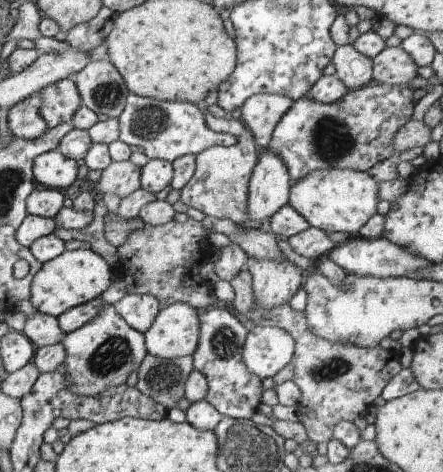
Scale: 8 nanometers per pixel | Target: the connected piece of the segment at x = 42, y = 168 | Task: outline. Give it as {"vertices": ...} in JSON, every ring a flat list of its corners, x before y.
{"vertices":[[49,150,34,159,35,182,40,187,64,191,78,178,77,160,64,156,59,150]]}

